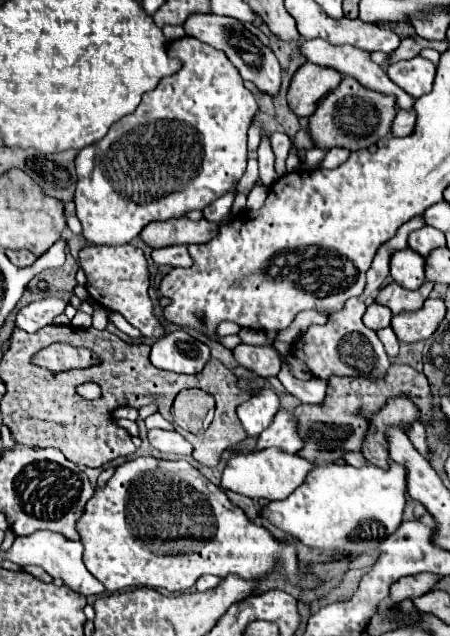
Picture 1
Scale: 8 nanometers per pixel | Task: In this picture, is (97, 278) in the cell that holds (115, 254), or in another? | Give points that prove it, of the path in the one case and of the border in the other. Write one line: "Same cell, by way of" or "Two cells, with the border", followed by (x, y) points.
Same cell, by way of (103, 266)

